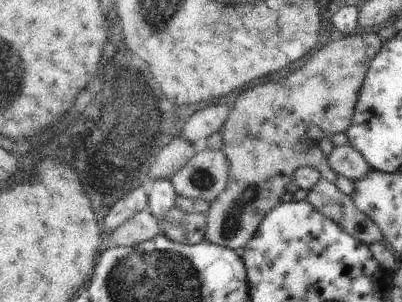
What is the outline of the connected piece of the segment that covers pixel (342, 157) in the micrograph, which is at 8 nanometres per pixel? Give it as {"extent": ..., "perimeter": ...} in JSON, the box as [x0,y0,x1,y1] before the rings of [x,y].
{"extent":[329,146,373,182],"perimeter":[[[341,146],[335,148],[329,158],[329,168],[337,174],[337,176],[345,176],[353,182],[359,182],[361,178],[365,178],[373,168],[365,162],[365,158],[353,148],[353,146]]]}

